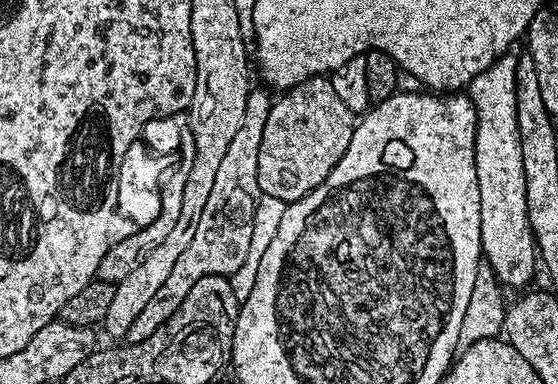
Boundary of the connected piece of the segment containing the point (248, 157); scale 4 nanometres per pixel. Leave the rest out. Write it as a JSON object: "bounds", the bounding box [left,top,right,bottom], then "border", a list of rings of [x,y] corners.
{"bounds":[126,87,273,344],"border":[[[253,87],[248,93],[246,114],[242,114],[242,126],[238,126],[238,131],[234,133],[230,146],[226,146],[226,155],[218,166],[214,187],[211,188],[210,199],[207,200],[206,206],[202,210],[202,218],[198,218],[194,238],[190,238],[186,250],[182,250],[178,262],[174,262],[174,270],[170,270],[170,278],[166,278],[166,289],[168,290],[161,292],[156,299],[151,300],[146,306],[146,310],[142,310],[142,314],[138,314],[138,318],[134,318],[126,337],[127,343],[140,344],[146,338],[150,338],[150,334],[154,334],[154,330],[158,330],[158,326],[162,326],[164,321],[171,316],[180,302],[180,297],[187,294],[190,286],[194,286],[194,282],[198,282],[198,278],[207,276],[231,278],[234,270],[238,270],[238,266],[242,266],[242,262],[246,262],[246,258],[250,254],[250,238],[254,238],[254,210],[262,195],[258,186],[258,150],[262,146],[262,130],[266,126],[266,118],[270,114],[273,102],[273,97],[267,96],[263,92],[265,89],[260,88]]]}

